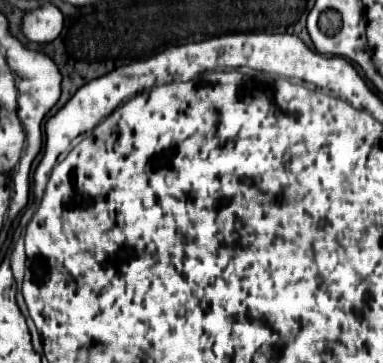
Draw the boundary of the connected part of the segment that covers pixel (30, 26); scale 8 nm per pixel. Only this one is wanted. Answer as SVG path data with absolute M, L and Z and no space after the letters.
M51 2L37 6L35 10L27 12L21 20L23 36L29 42L37 42L37 44L53 42L59 36L61 28L63 28L63 14Z

